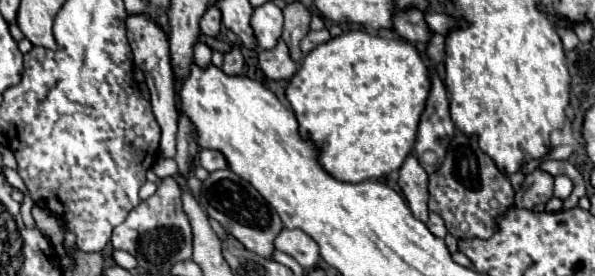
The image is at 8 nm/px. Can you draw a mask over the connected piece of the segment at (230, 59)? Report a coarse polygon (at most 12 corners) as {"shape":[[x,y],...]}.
{"shape":[[230,35],[234,43],[224,55],[222,71],[226,75],[240,75],[244,57],[238,47],[238,37]]}

